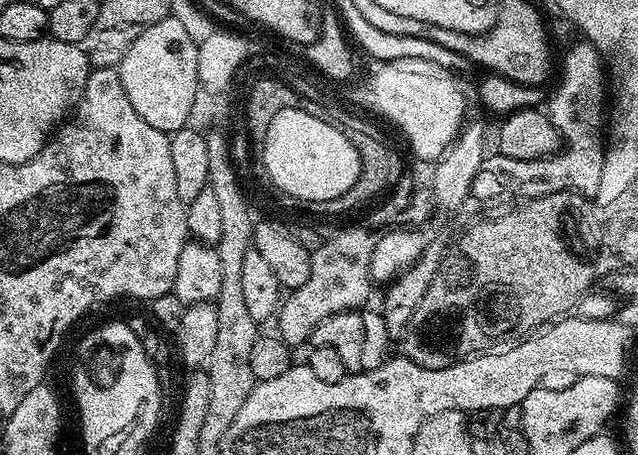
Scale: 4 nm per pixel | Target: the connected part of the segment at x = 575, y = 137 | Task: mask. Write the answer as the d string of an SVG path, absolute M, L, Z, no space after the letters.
M581 39L578 40L578 45L573 45L569 49L569 54L565 57L565 62L561 65L561 82L557 85L557 90L553 93L553 98L549 101L547 106L547 112L551 123L559 130L563 144L552 157L540 157L539 159L507 159L500 155L486 156L485 162L479 167L479 175L475 175L473 184L475 186L475 197L478 197L481 201L513 201L509 203L521 203L526 199L532 199L534 197L545 197L548 193L579 193L582 195L596 194L599 187L599 179L603 175L603 163L605 162L605 150L607 148L607 69L603 64L603 58L598 53L595 46L592 43Z

